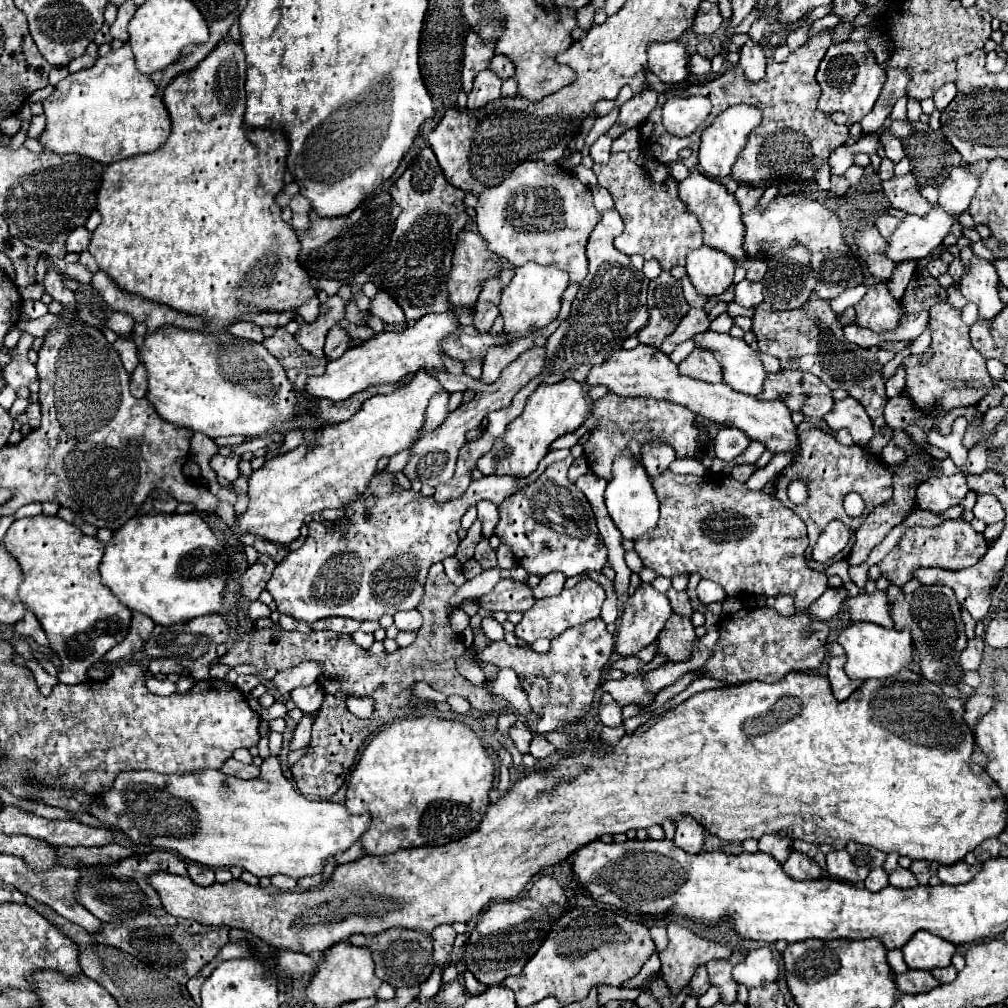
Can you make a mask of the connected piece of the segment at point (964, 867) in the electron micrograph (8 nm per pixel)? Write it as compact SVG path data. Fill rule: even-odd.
M959 861L955 865L941 865L937 869L937 877L945 885L961 885L961 883L969 883L979 871L981 865L967 865L965 861Z

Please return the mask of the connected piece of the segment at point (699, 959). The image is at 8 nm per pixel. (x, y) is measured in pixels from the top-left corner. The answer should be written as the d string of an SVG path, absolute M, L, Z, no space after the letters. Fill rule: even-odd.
M677 921L667 925L667 933L669 945L659 953L659 959L663 979L673 993L689 983L699 965L705 965L711 959L729 957L733 953L727 943L699 937Z

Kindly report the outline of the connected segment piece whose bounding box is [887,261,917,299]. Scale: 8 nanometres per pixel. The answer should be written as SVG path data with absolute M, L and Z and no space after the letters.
M901 261L897 267L895 267L895 273L893 273L893 279L887 283L889 291L893 293L895 299L901 299L903 297L903 289L907 287L913 271L915 271L915 265L917 261Z

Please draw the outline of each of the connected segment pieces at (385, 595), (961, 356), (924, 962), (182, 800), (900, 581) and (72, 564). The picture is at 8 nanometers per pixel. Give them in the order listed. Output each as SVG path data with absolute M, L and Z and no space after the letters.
M375 475L361 499L351 503L345 517L331 529L315 521L309 523L309 535L303 547L291 551L275 567L267 589L279 613L307 623L331 615L367 621L381 619L385 613L393 615L415 609L423 595L427 569L455 555L459 547L459 521L467 507L481 499L501 505L515 491L521 491L519 477L489 475L473 481L463 497L437 503L419 491L395 487L393 475Z
M949 303L933 305L931 307L931 329L933 329L933 341L931 341L933 355L931 355L931 359L923 363L921 355L909 355L901 363L901 367L907 373L907 383L903 387L903 395L909 397L909 401L921 413L927 413L927 417L935 417L935 429L941 425L941 421L949 413L947 409L939 409L939 401L943 401L943 393L949 389L961 389L967 385L971 385L975 389L979 389L979 387L987 389L987 395L981 397L981 401L977 401L973 405L975 417L983 417L991 407L1001 405L1005 393L989 377L987 367L985 367L985 359L981 357L981 353L971 347L969 325L963 323L961 311L951 307Z
M919 931L911 937L907 945L901 947L903 959L909 969L931 971L935 967L951 965L955 945L927 931Z
M269 755L263 759L263 765L261 765L261 777L259 779L237 779L237 777L231 777L231 775L225 775L221 771L213 771L213 769L205 769L205 771L199 771L199 773L185 773L185 775L159 775L159 773L151 773L151 771L129 771L129 773L121 773L115 783L113 783L113 789L111 791L105 791L101 795L103 803L107 805L107 811L105 809L91 809L91 813L95 817L99 817L99 821L107 823L109 827L115 827L115 829L121 829L131 841L135 843L141 843L141 845L149 845L149 847L155 847L155 849L171 849L173 853L177 853L179 857L183 859L189 859L189 861L195 861L195 863L201 863L201 865L207 865L207 867L231 867L231 865L239 865L243 867L245 871L257 875L257 877L273 877L277 873L281 875L289 875L289 877L295 877L295 879L301 879L301 877L307 877L307 875L317 875L321 873L323 869L323 863L331 857L335 857L337 853L343 853L347 851L355 841L359 841L363 837L363 833L369 829L371 825L371 815L369 813L363 813L363 815L351 815L347 813L347 807L341 805L341 803L333 803L333 801L311 801L307 797L303 797L297 789L293 789L291 781L283 777L281 773L281 765L279 765L279 759Z
M943 521L937 527L911 527L901 537L899 545L879 563L879 569L883 577L887 577L893 585L901 587L911 579L911 573L917 567L939 567L939 569L951 569L959 571L965 567L975 565L983 553L987 551L987 541L983 541L983 535L977 533L969 523L965 521Z
M47 515L17 519L9 527L3 539L3 545L17 559L25 575L19 587L19 597L35 613L37 621L47 633L51 649L61 657L63 671L71 671L73 675L77 675L79 683L85 681L87 669L97 659L101 659L111 647L119 645L131 627L131 611L101 583L101 577L99 577L99 563L101 563L105 545L97 537L85 535L77 525L67 523L59 517L47 517Z

